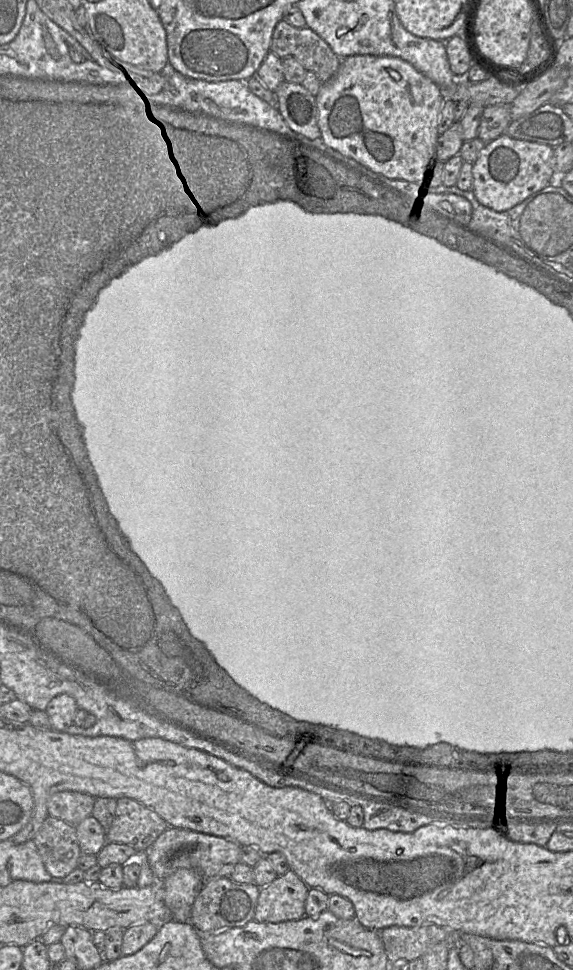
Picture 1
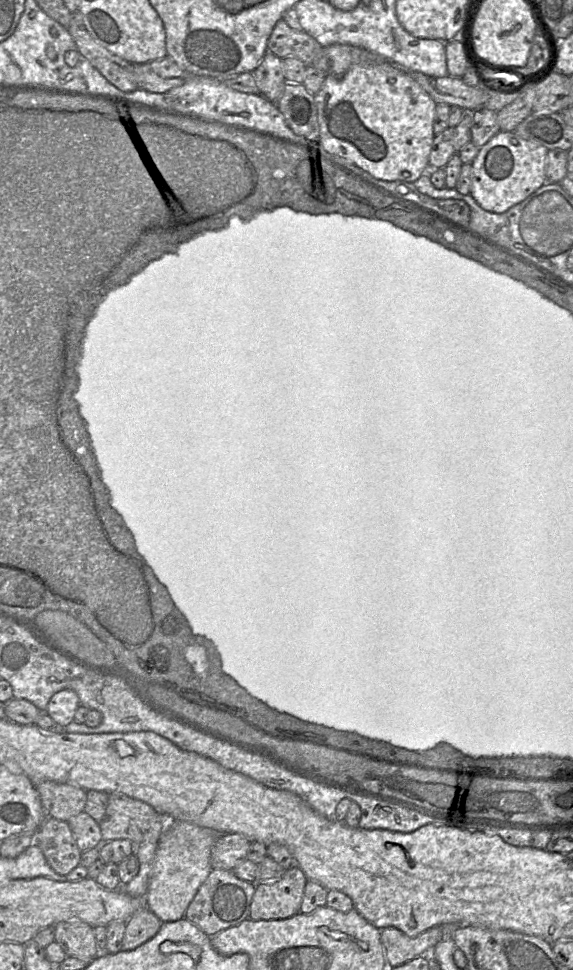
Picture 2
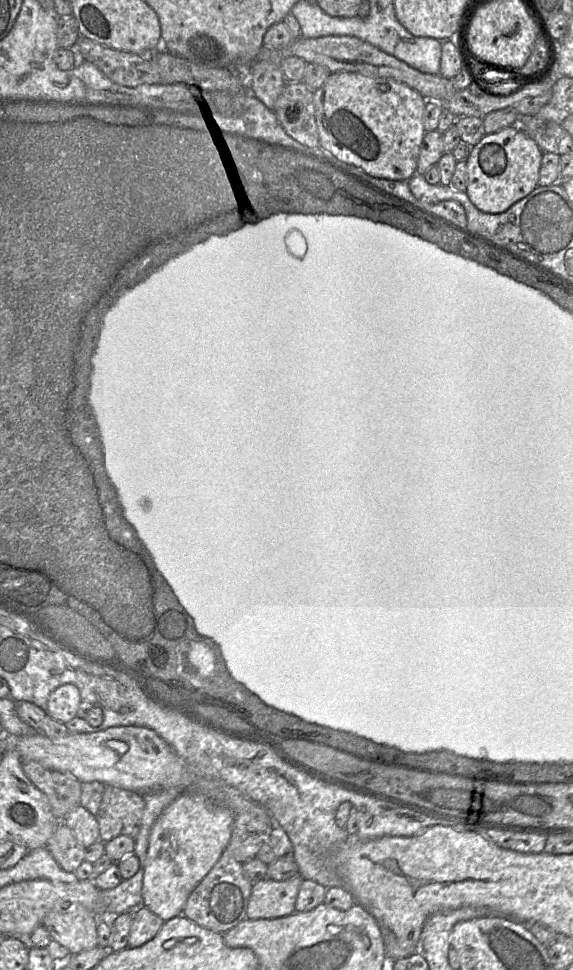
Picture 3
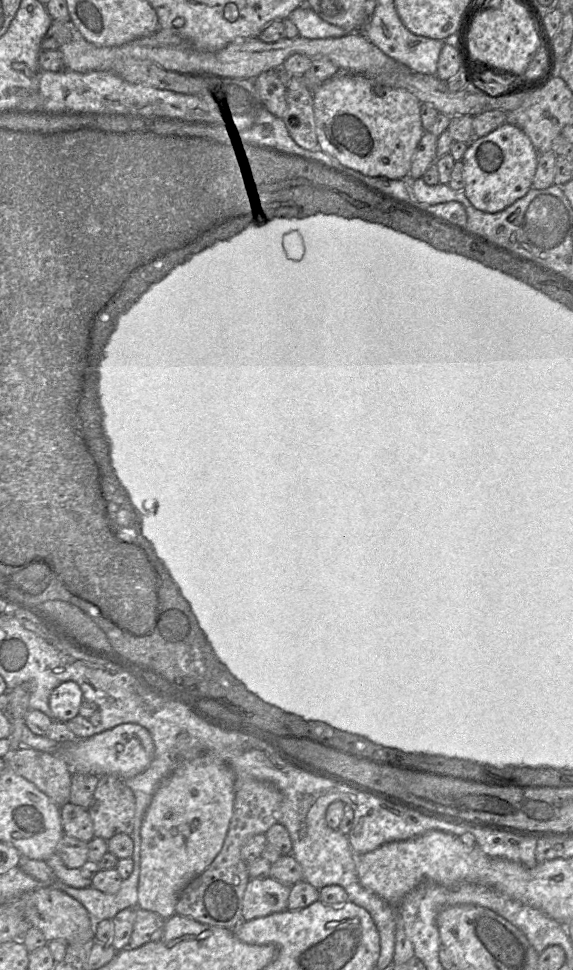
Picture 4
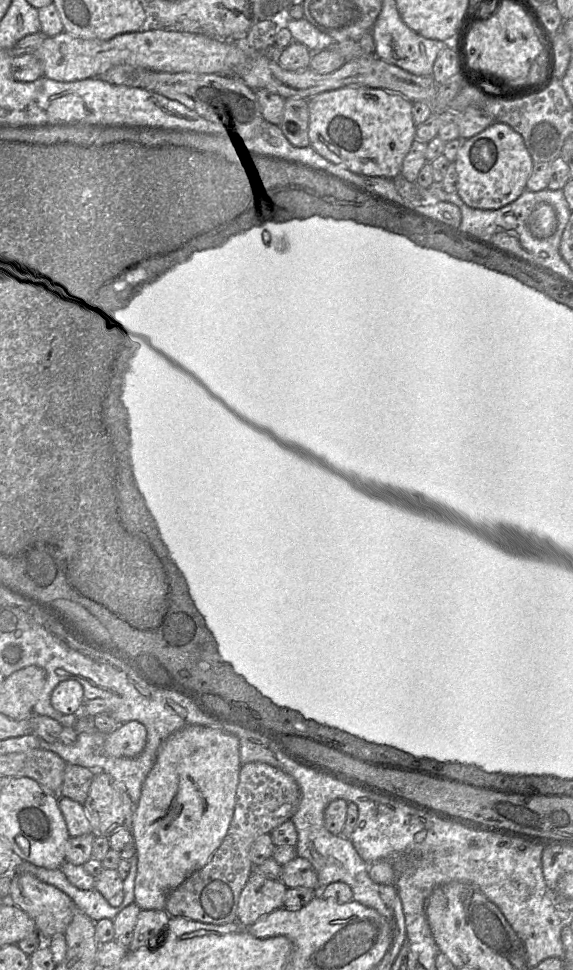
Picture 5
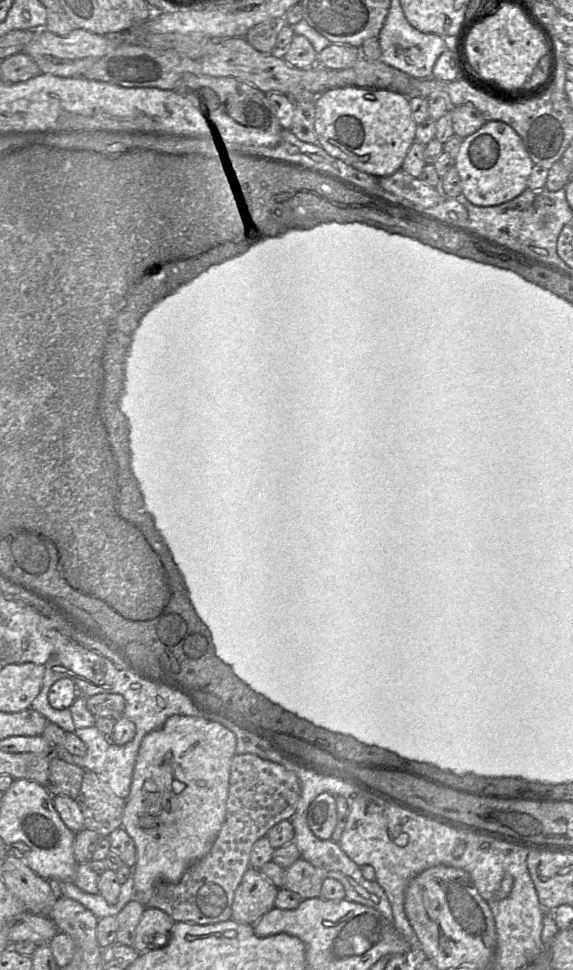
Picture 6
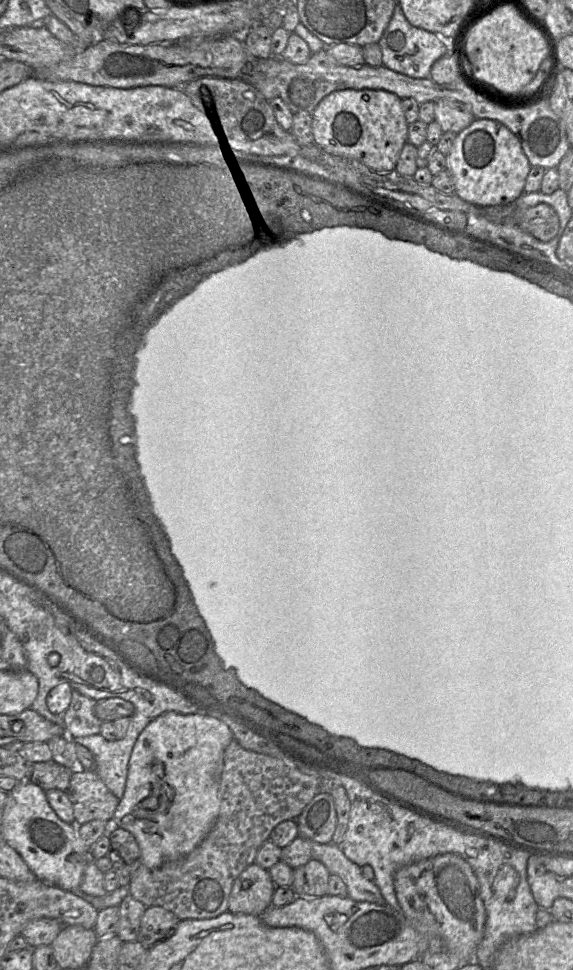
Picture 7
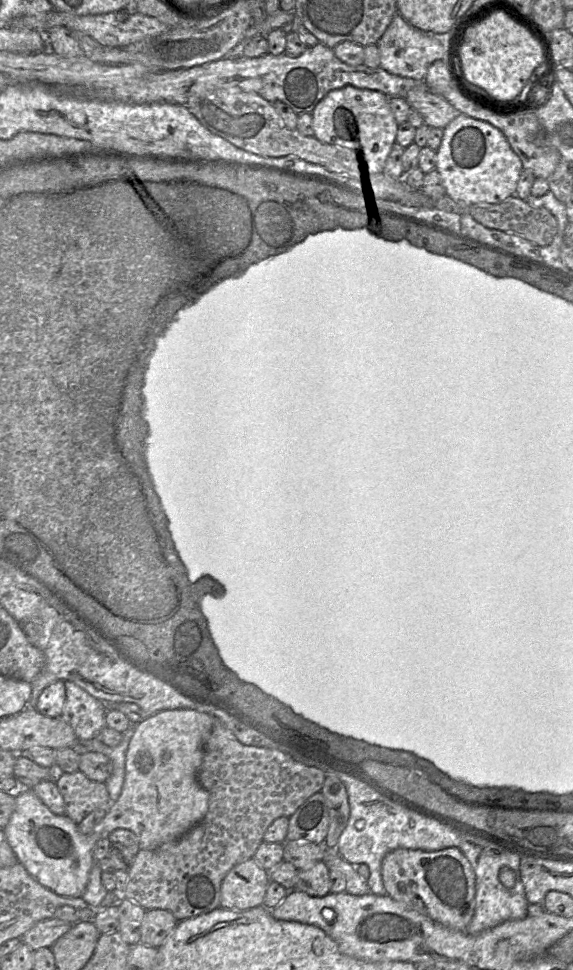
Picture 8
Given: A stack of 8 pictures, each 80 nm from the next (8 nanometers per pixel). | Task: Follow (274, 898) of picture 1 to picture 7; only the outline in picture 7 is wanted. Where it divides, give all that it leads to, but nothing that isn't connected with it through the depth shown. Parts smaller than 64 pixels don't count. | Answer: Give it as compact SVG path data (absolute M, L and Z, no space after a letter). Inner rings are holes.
M256 863L250 864L233 883L228 911L260 916L271 907L275 887L267 869Z

